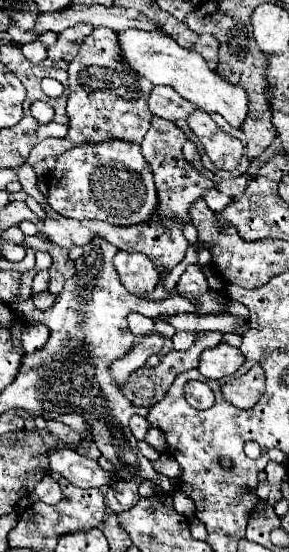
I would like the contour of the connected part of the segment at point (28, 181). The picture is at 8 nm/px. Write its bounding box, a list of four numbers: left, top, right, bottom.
[16,164,44,204]

